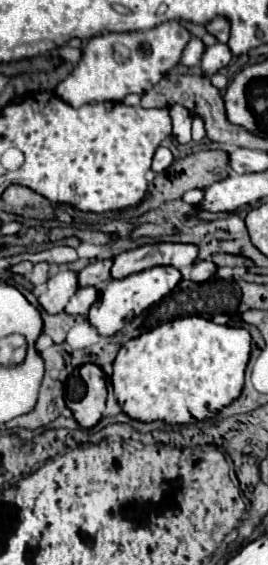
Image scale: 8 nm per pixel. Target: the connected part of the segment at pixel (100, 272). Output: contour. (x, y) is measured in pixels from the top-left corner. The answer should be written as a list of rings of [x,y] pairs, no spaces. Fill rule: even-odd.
[[[104,259],[104,261],[96,261],[88,267],[84,267],[80,273],[78,273],[78,285],[80,287],[88,287],[88,285],[100,285],[100,283],[106,283],[110,281],[110,265],[112,265],[112,259]]]

